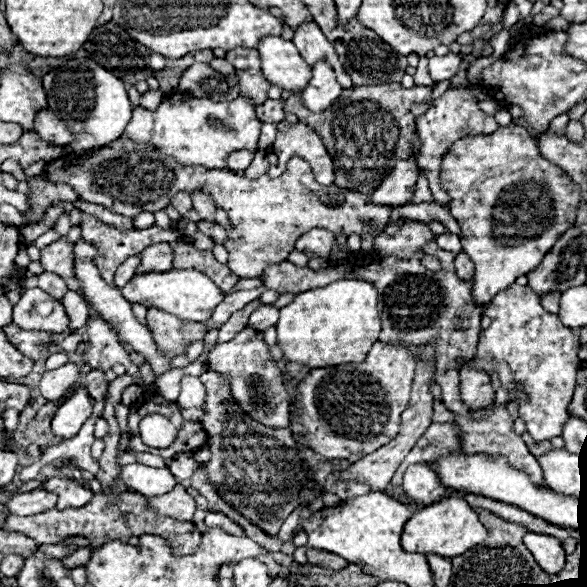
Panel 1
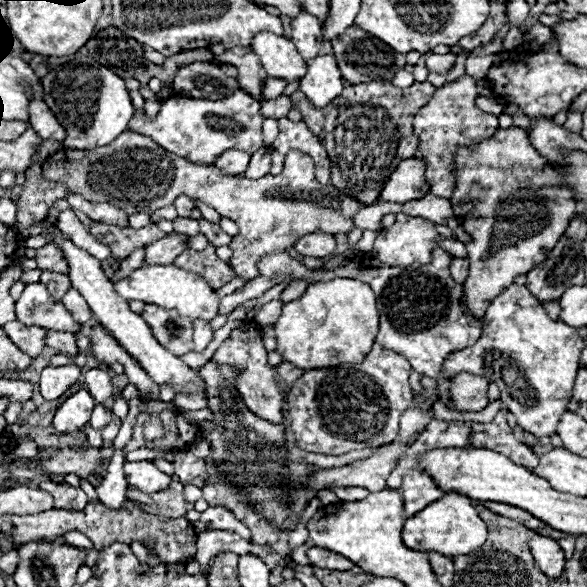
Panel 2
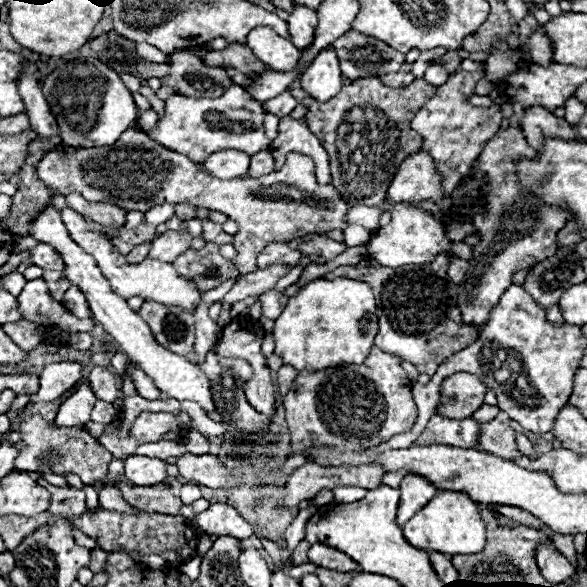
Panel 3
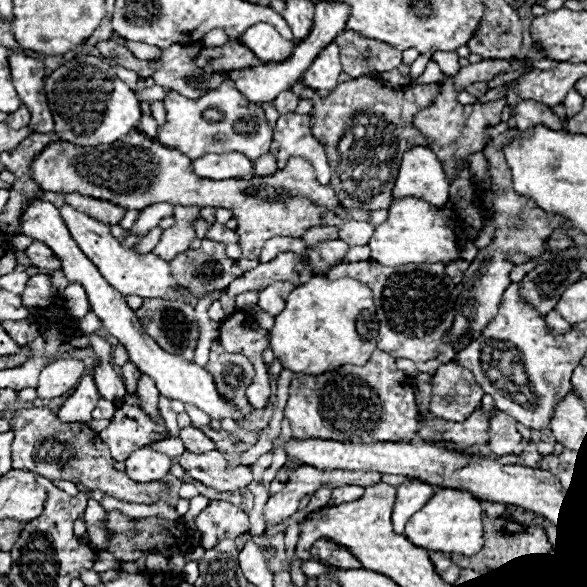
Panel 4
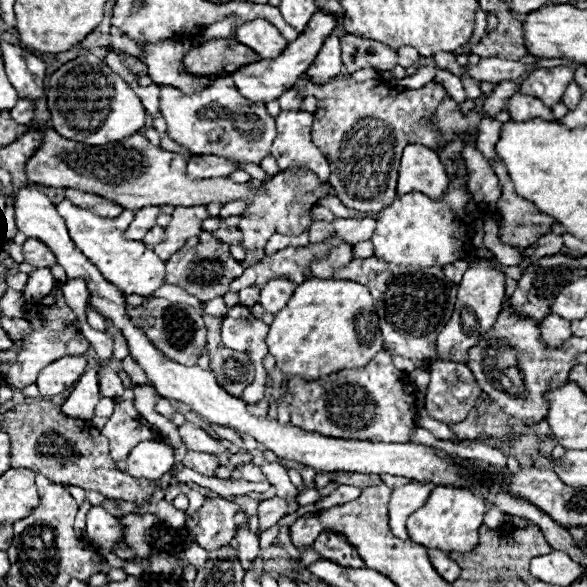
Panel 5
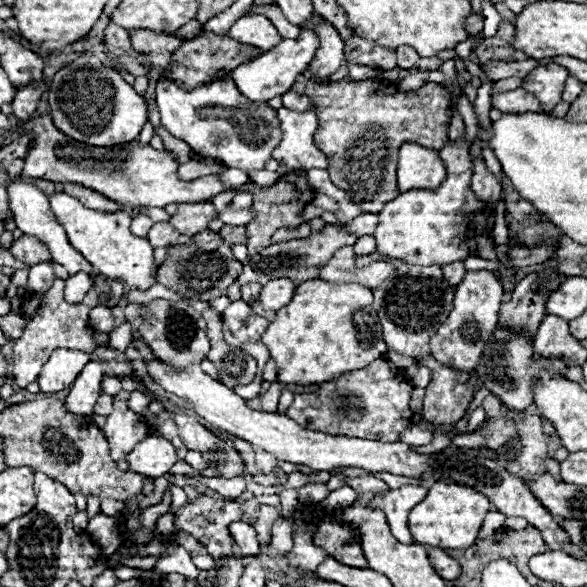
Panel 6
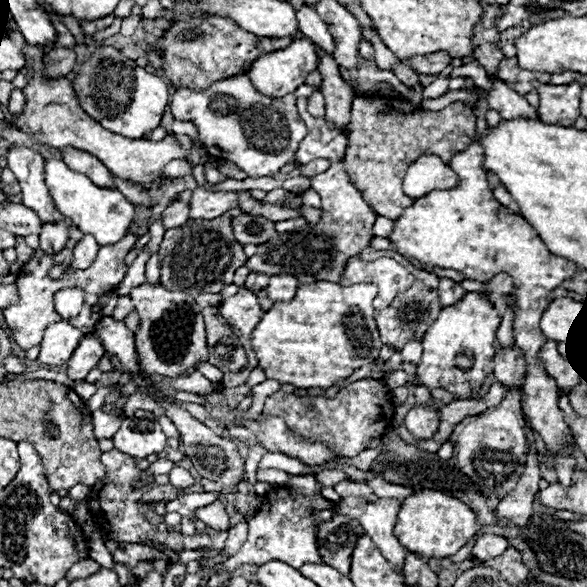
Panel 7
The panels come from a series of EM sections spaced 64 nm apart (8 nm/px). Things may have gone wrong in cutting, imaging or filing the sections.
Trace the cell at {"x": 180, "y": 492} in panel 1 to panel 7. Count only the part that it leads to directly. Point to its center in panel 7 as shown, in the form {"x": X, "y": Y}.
{"x": 53, "y": 418}

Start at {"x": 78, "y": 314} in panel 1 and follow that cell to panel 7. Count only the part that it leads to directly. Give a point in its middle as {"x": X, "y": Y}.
{"x": 85, "y": 252}

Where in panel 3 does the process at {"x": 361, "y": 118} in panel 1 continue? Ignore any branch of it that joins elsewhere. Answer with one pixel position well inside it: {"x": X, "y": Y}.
{"x": 362, "y": 179}

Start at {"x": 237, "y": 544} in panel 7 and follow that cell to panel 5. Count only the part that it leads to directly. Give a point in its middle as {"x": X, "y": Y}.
{"x": 270, "y": 511}

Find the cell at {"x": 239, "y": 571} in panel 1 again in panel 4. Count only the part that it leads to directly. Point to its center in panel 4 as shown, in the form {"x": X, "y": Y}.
{"x": 252, "y": 563}

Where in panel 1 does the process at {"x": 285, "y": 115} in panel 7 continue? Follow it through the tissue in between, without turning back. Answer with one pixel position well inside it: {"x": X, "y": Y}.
{"x": 202, "y": 133}

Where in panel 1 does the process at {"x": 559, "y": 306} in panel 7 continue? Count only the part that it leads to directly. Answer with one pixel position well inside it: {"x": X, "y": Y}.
{"x": 579, "y": 306}

